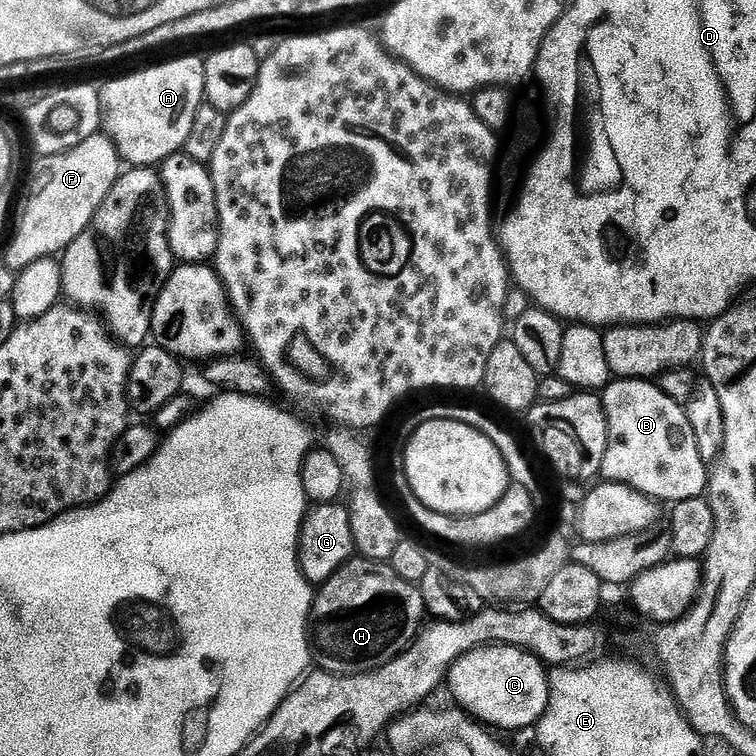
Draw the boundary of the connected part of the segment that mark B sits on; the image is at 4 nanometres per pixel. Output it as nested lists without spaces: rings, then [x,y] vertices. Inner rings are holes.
[[[613,379],[603,389],[602,399],[608,423],[608,445],[602,458],[600,476],[607,483],[625,484],[657,502],[668,500],[669,505],[705,495],[710,468],[704,463],[702,454],[698,454],[698,441],[694,439],[694,430],[690,430],[685,405],[668,397],[661,385],[652,380]]]

